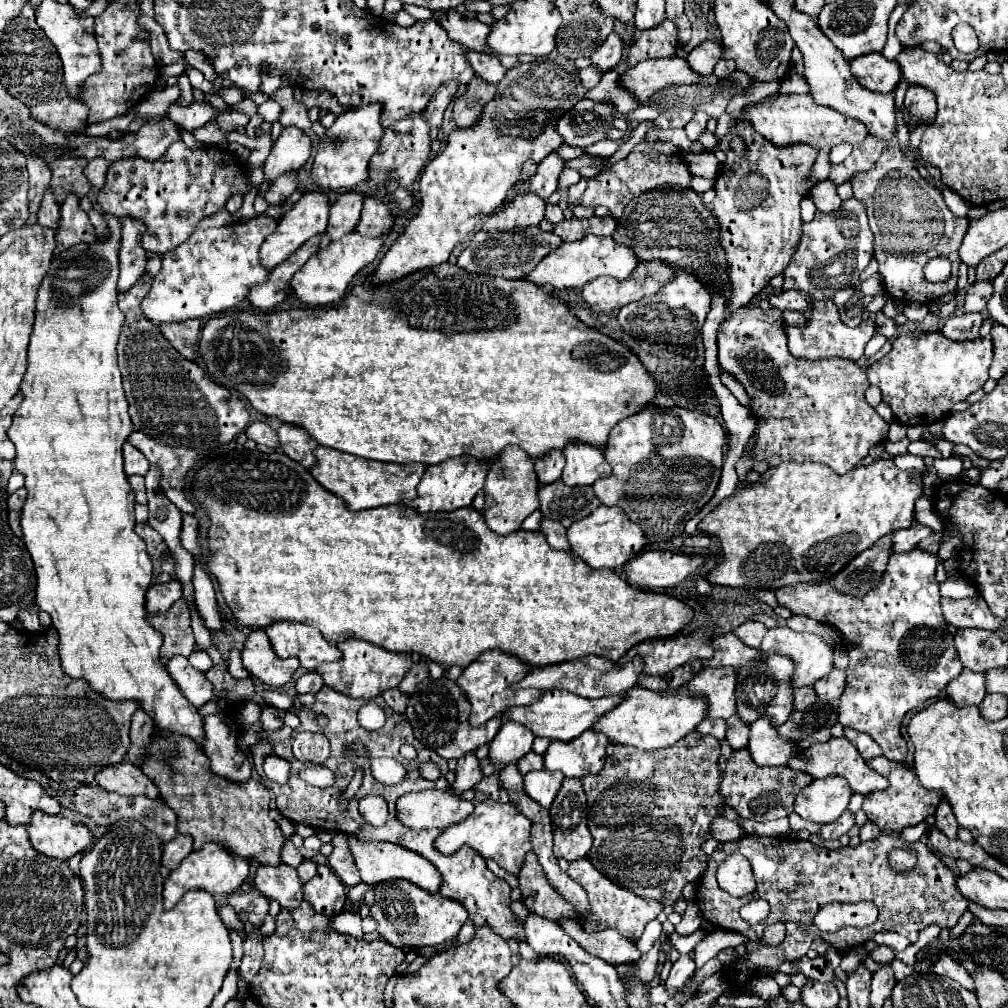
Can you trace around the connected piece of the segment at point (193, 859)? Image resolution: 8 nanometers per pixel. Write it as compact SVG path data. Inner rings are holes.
M209 842L201 850L193 850L179 864L179 868L175 868L167 876L165 890L163 890L163 898L165 898L163 904L165 904L167 910L171 910L189 888L203 888L203 890L207 890L213 896L215 894L231 894L231 892L239 890L239 886L243 884L247 874L249 874L249 858L241 858L237 854L231 854L229 848L225 848L223 844Z

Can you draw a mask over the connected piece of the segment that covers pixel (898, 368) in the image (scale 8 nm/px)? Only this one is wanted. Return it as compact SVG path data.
M905 334L895 338L887 356L867 368L869 382L883 392L883 400L893 408L897 422L905 426L929 426L949 416L951 406L983 388L993 358L991 338L951 342L943 334Z

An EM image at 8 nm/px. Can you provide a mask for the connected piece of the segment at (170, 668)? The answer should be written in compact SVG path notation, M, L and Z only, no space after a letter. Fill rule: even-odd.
M173 656L167 664L167 672L177 682L181 694L195 706L203 706L213 698L213 684L205 678L205 672L193 668L185 656Z

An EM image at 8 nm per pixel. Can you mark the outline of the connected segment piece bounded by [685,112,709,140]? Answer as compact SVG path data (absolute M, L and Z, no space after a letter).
M697 112L695 116L693 116L693 120L685 126L685 130L687 130L687 136L691 138L691 140L697 140L699 138L699 134L705 130L705 124L707 124L707 114L705 112Z

